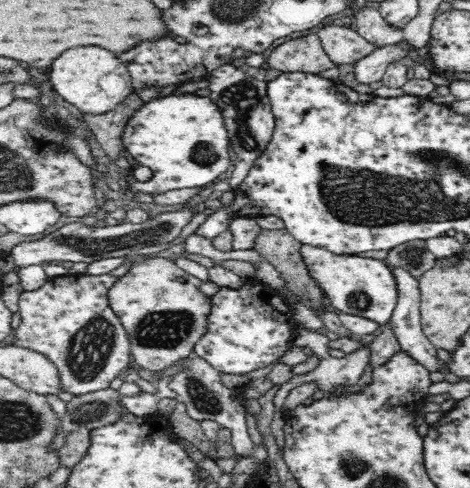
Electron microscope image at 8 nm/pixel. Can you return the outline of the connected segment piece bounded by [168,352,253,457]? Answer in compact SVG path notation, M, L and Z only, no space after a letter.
M195 352L189 354L185 359L180 359L181 370L169 377L168 388L176 392L178 400L185 404L187 413L194 420L214 420L224 428L232 432L232 446L237 453L246 457L249 456L253 442L246 429L246 407L239 403L230 390L222 382L221 372L218 372L206 359L200 358Z

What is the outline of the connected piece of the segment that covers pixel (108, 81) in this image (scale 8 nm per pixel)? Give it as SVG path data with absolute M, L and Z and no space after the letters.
M78 46L62 52L52 62L47 77L56 94L82 114L104 114L112 110L134 88L126 64L100 46Z

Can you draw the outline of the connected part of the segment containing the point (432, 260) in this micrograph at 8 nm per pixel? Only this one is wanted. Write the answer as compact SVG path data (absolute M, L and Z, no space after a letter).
M410 240L390 248L385 260L393 268L402 268L418 278L427 270L434 268L437 261L432 252L428 251L424 240Z

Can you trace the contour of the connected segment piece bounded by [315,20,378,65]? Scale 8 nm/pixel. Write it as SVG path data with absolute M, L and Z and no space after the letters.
M349 21L330 22L315 33L336 65L355 63L378 49L378 45L362 38Z

